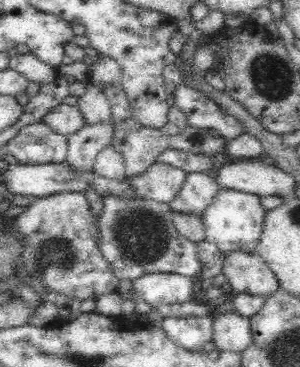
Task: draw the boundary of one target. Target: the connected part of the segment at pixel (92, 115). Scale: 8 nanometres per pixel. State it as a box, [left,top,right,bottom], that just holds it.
[77,82,113,125]

